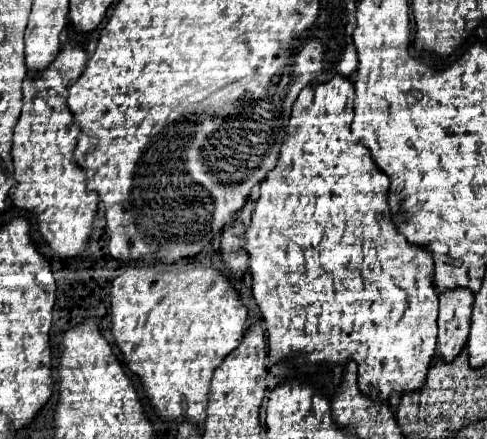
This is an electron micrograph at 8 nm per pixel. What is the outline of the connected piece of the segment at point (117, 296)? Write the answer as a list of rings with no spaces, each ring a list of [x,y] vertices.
[[[198,257],[182,259],[170,267],[158,265],[128,265],[112,281],[112,333],[124,355],[124,363],[140,375],[146,395],[160,417],[168,421],[202,423],[206,419],[210,379],[222,359],[234,351],[244,335],[248,309],[244,307],[232,281],[212,265],[202,265]]]

